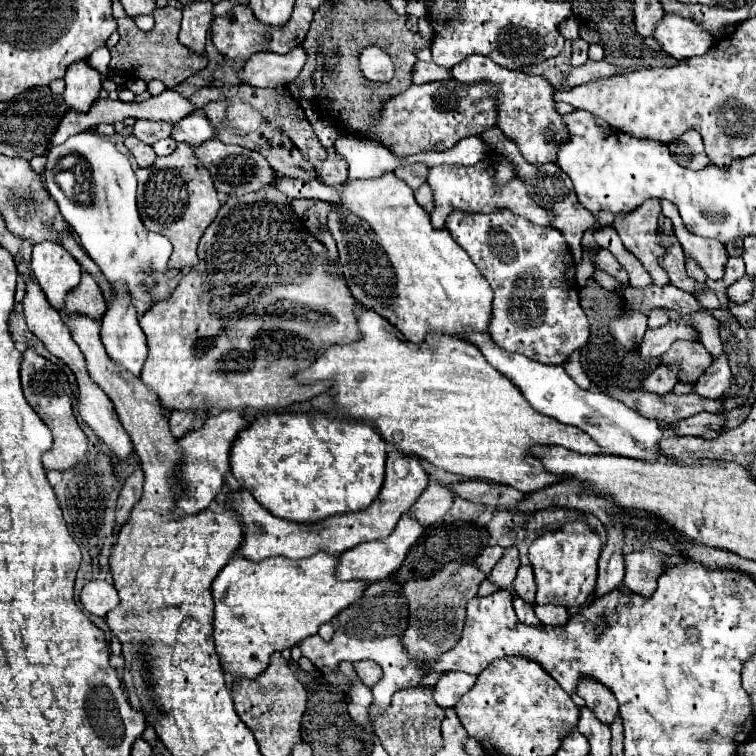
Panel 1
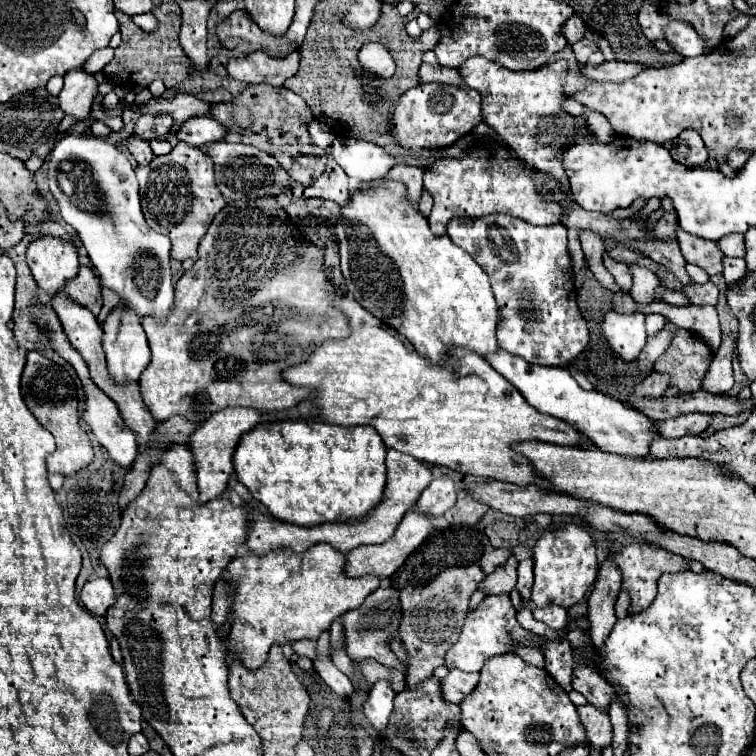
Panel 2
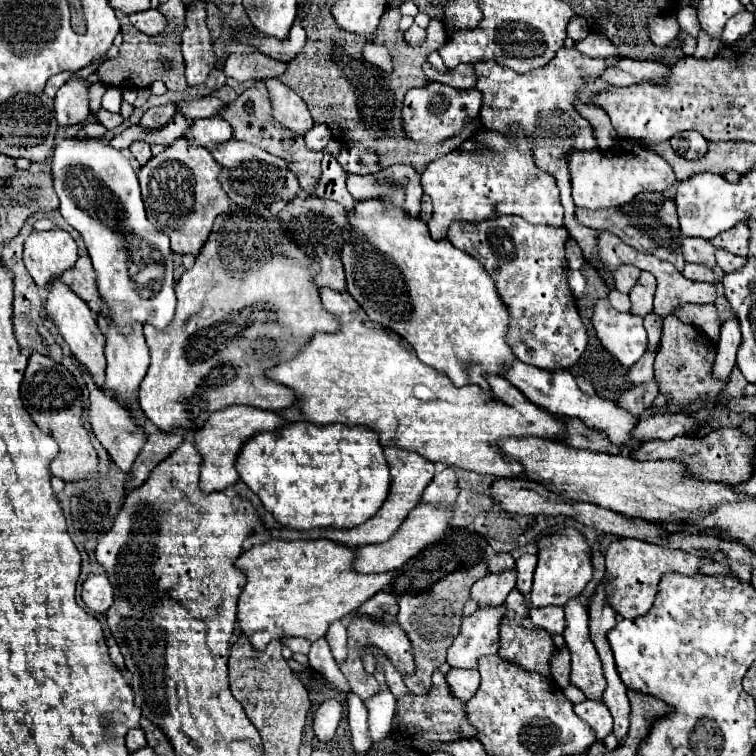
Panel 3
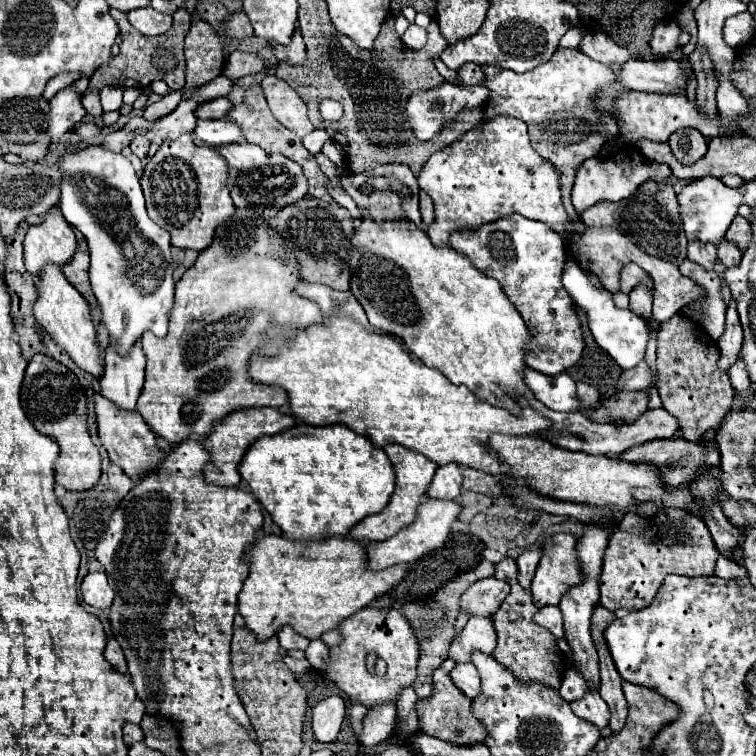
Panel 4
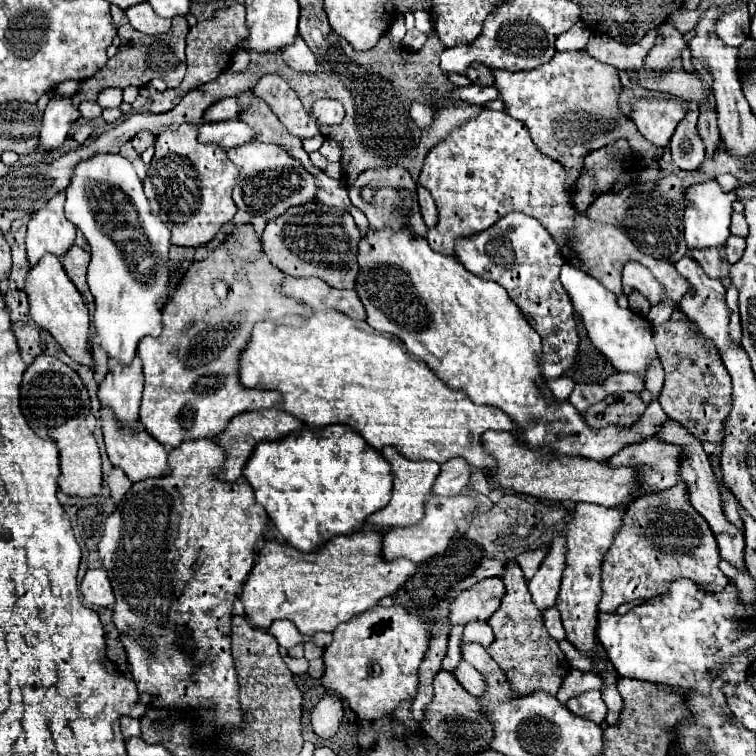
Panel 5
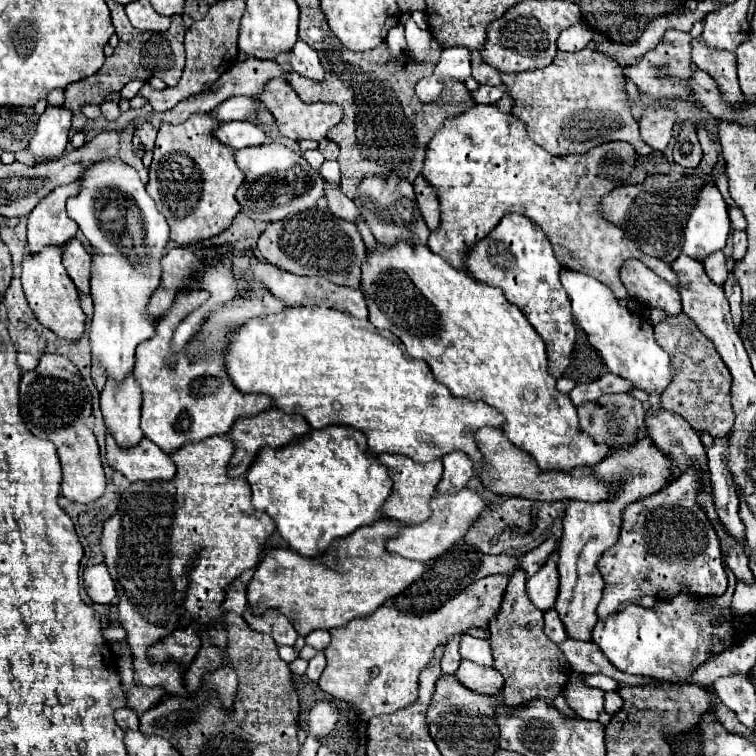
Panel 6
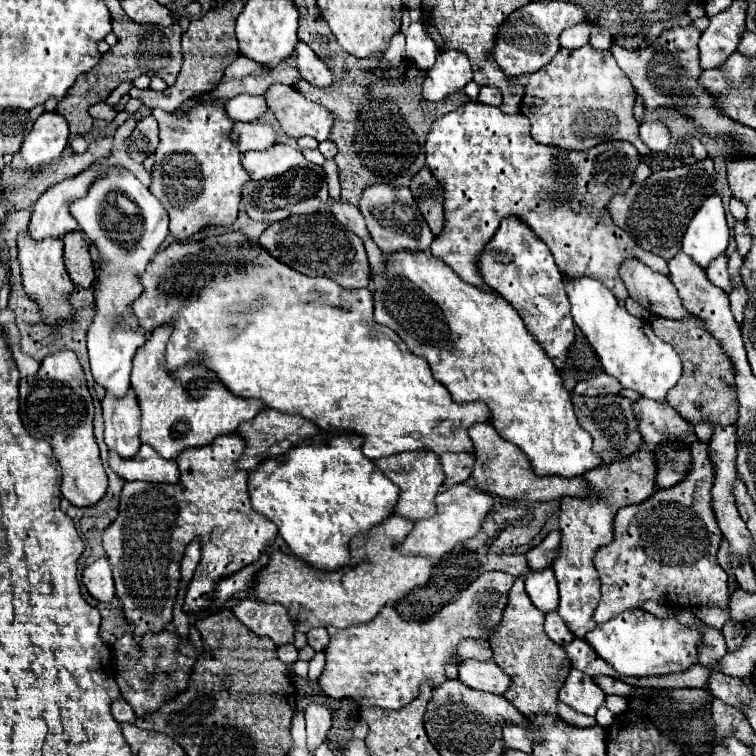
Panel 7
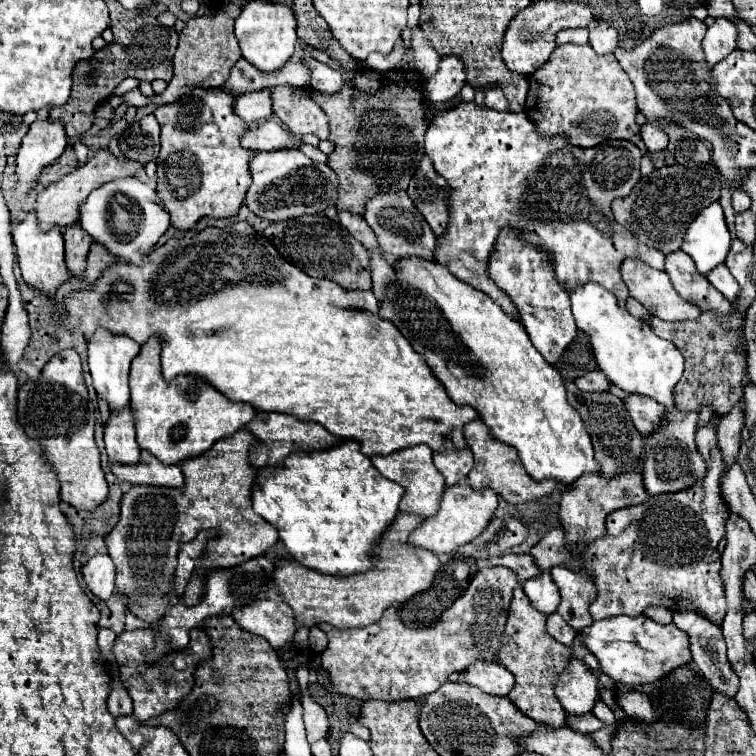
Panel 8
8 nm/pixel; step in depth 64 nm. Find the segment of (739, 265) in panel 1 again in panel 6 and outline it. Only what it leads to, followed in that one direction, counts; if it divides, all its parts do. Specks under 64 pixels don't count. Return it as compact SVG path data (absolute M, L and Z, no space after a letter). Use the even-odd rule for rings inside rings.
M734 230L732 232L732 244L734 244L732 258L740 260L746 254L746 248L748 248L748 236L746 236L746 232L744 230Z

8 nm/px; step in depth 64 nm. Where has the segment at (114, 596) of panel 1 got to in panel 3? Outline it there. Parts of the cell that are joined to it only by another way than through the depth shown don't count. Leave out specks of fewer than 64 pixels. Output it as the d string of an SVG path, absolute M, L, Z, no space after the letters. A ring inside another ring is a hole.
M92 574L82 584L82 600L94 612L106 612L114 602L114 590L106 574Z

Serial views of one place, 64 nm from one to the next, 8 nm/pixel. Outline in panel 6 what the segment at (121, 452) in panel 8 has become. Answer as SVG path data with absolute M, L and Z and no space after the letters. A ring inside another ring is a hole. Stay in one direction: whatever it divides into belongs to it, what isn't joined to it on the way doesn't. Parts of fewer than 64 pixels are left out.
M132 374L124 382L124 388L112 388L106 384L100 392L100 406L108 434L120 448L134 448L144 438L140 430L140 386L132 380Z

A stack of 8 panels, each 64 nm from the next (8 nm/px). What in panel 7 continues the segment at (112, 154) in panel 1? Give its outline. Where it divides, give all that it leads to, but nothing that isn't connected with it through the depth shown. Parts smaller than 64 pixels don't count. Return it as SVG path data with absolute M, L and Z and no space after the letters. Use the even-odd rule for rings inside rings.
M120 166L106 170L84 198L72 202L70 212L102 256L102 272L94 290L96 316L88 330L90 370L96 384L100 384L108 394L124 398L130 390L132 358L146 342L146 334L138 328L128 306L142 294L138 276L144 272L146 264L154 258L158 246L168 234L168 214L160 200L132 172Z

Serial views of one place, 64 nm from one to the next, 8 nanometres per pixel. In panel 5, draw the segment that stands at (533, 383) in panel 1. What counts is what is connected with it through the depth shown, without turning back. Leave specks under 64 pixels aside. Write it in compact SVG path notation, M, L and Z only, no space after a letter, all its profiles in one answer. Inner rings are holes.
M560 376L556 380L546 380L544 384L540 384L540 388L550 388L558 400L568 400L568 396L574 390L574 382L566 376Z

